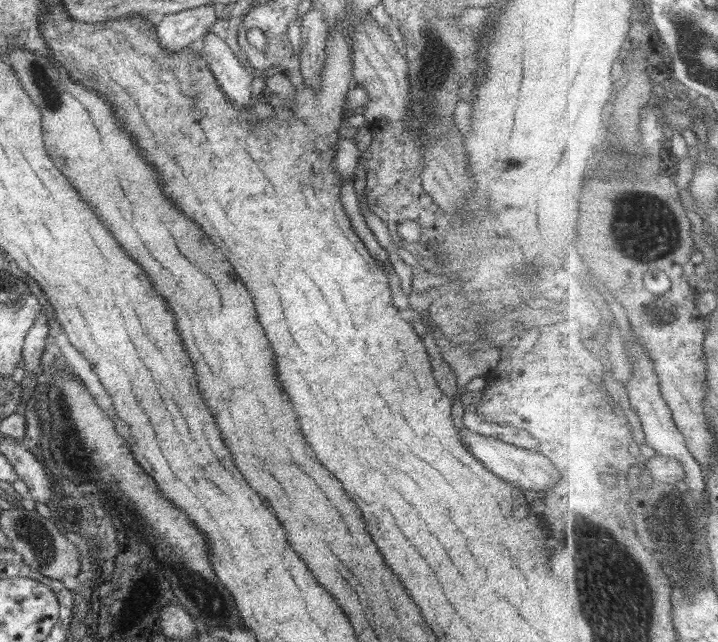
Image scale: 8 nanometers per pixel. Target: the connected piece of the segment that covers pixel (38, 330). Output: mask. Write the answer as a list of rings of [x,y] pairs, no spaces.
[[[40,311],[34,319],[34,326],[30,328],[26,342],[24,342],[21,360],[24,362],[24,376],[32,376],[38,372],[40,368],[40,358],[44,354],[44,346],[46,346],[46,338],[50,332],[48,326],[48,316],[44,311]]]

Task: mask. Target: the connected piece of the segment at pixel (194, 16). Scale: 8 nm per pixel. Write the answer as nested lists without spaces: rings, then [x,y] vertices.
[[[218,2],[191,8],[158,19],[155,31],[166,52],[183,54],[195,40],[208,33],[225,5]]]

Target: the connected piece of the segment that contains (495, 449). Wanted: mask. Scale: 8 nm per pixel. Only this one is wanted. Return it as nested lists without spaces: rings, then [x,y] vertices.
[[[468,427],[459,429],[459,435],[466,442],[468,452],[475,456],[490,472],[493,472],[498,478],[504,482],[509,482],[512,486],[524,488],[524,490],[548,490],[552,488],[558,480],[560,474],[556,472],[556,468],[552,466],[552,461],[538,452],[530,452],[524,448],[516,448],[512,443],[506,443],[496,438],[483,436]]]

